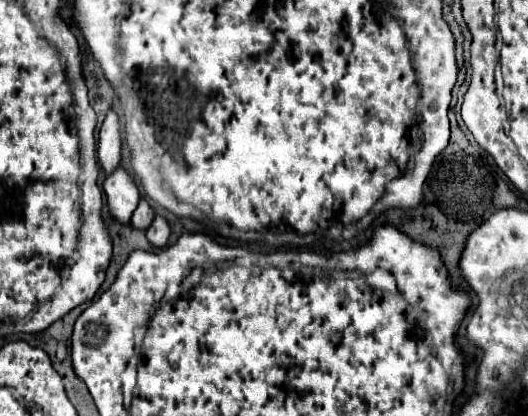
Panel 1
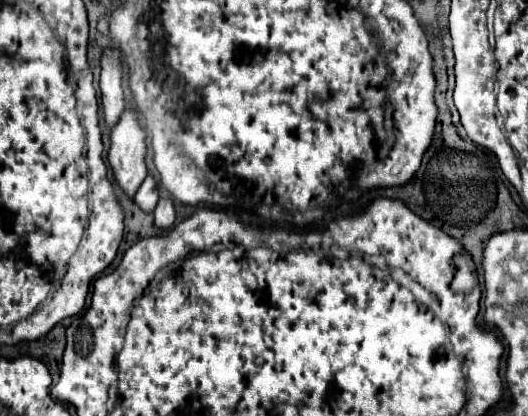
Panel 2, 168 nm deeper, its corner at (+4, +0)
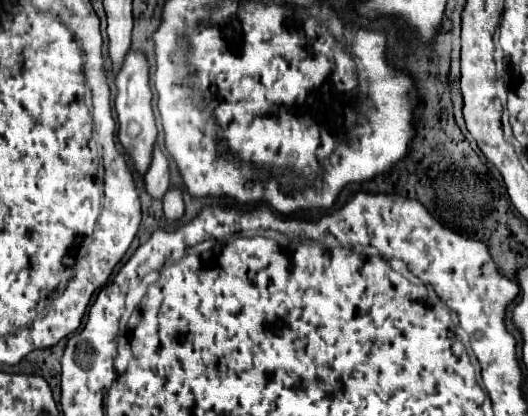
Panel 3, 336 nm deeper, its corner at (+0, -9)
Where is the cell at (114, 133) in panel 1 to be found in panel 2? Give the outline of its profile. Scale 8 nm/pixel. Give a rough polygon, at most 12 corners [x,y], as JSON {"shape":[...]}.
{"shape":[[118,52],[102,56],[102,112],[112,130],[124,112]]}

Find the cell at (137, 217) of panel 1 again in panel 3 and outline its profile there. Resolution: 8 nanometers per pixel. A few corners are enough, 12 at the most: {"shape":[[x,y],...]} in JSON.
{"shape":[[154,143],[144,175],[152,197],[162,199],[170,187],[168,159]]}

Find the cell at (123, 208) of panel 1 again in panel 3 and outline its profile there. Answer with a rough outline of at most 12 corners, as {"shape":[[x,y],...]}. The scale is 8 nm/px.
{"shape":[[130,49],[116,77],[118,139],[146,173],[156,141],[150,65]]}

